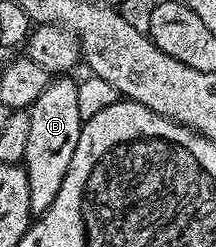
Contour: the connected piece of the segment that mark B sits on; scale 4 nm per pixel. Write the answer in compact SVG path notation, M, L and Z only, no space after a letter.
M72 77L53 78L28 111L30 137L26 140L22 166L30 181L30 205L36 213L50 209L54 197L58 197L66 169L70 169L70 157L74 157L74 149L78 149L82 120L78 113L77 80L68 78Z

